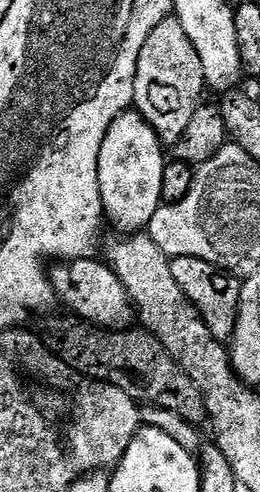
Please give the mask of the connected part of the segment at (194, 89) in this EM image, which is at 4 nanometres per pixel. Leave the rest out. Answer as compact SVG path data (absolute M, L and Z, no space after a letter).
M169 17L154 25L154 33L146 37L146 45L142 45L142 53L138 53L132 102L134 110L152 127L161 144L174 145L178 137L182 137L186 125L190 125L190 117L202 106L200 98L204 91L202 61L198 53L194 53L194 45L190 45L180 22Z

